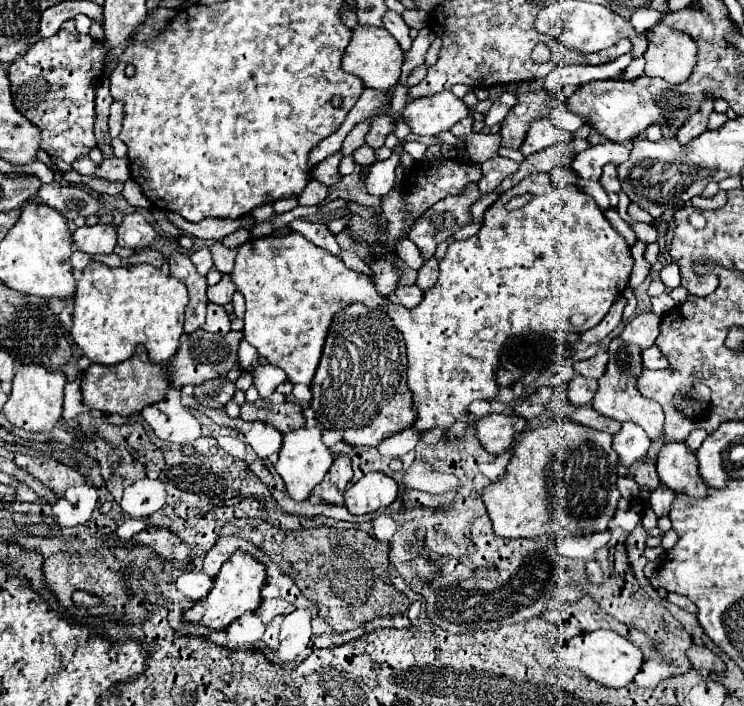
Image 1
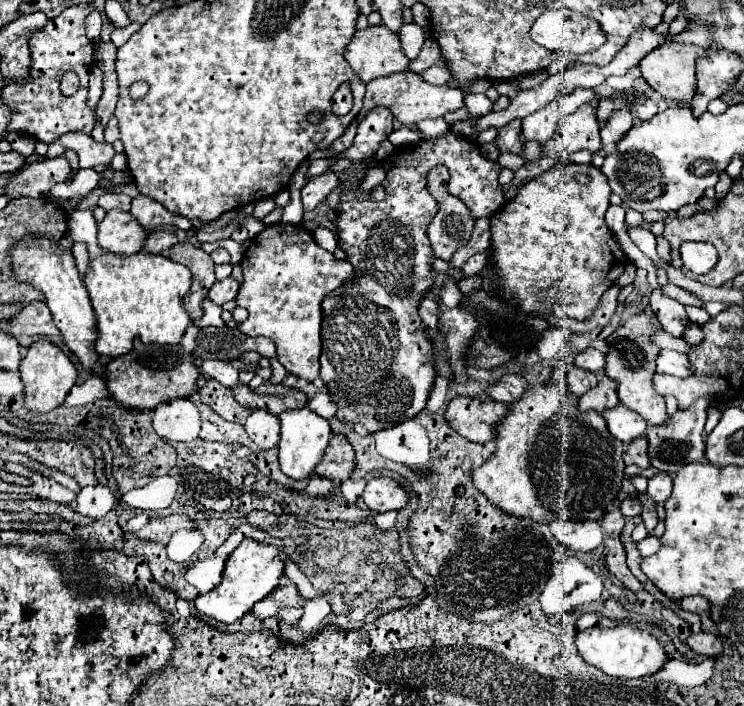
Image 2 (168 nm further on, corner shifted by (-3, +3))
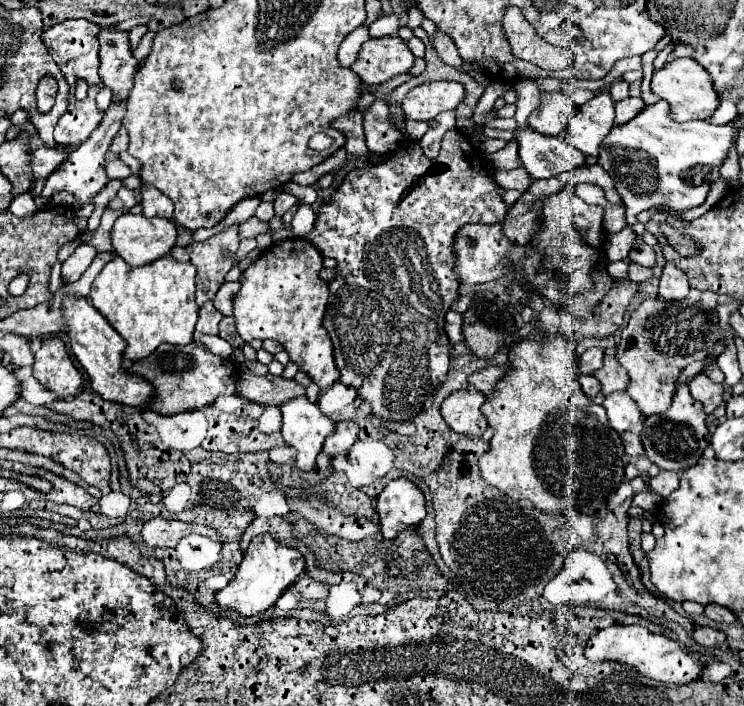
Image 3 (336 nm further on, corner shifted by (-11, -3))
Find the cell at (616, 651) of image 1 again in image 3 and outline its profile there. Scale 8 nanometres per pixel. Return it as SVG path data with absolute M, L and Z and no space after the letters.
M614 624L610 628L598 630L594 636L590 636L586 650L586 658L592 662L604 662L604 660L618 660L622 664L634 666L642 676L668 682L668 684L690 684L700 678L704 664L680 648L680 644L668 636L652 634L648 628L638 624Z

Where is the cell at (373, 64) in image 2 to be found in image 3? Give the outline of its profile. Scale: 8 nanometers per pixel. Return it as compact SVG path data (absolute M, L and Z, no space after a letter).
M398 36L370 38L362 44L352 72L366 84L382 84L398 74L406 74L414 64L414 54Z

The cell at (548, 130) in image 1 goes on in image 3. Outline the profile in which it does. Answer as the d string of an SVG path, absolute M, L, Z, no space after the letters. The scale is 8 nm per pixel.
M544 92L540 106L528 116L528 124L540 134L558 136L576 112L578 106L564 92Z

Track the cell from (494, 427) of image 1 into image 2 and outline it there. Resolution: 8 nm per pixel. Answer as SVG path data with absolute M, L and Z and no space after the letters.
M456 396L446 410L446 420L456 432L460 432L466 440L486 444L496 436L498 422L508 414L508 406L502 402L484 402L476 398Z

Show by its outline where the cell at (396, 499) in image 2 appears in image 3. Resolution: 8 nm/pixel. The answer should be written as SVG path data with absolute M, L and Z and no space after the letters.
M408 478L392 480L378 496L380 530L386 540L396 538L410 526L416 526L426 516L426 500L420 488Z

